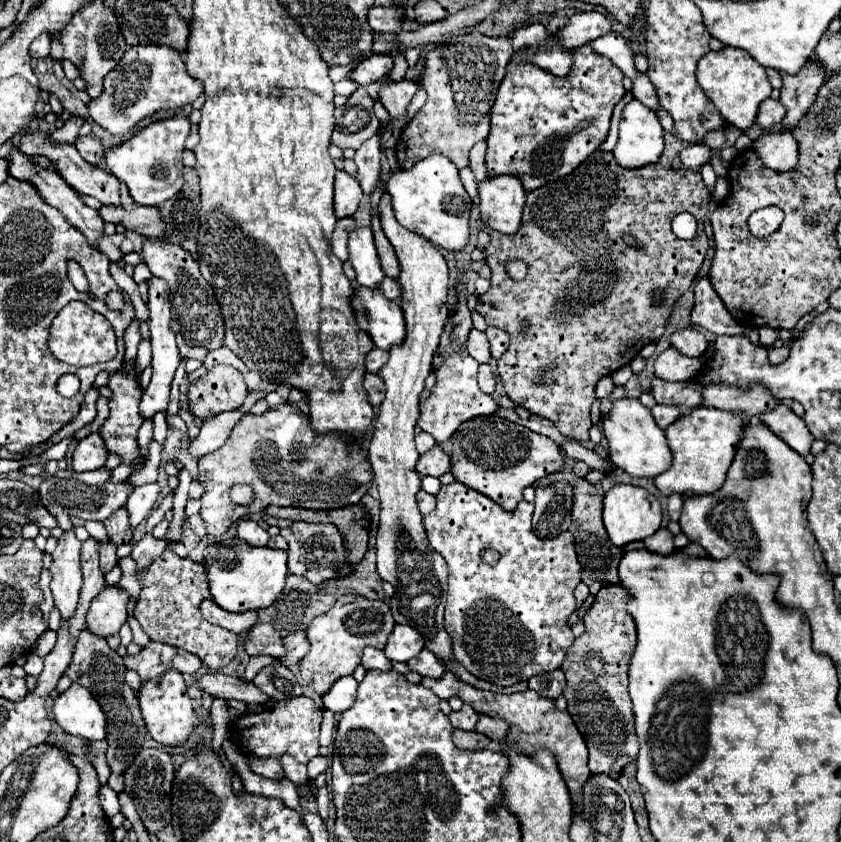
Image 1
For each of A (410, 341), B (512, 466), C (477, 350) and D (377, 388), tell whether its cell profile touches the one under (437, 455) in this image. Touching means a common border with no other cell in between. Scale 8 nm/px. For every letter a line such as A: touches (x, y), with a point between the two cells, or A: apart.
A: touches (415, 467)
B: touches (450, 463)
C: apart
D: apart

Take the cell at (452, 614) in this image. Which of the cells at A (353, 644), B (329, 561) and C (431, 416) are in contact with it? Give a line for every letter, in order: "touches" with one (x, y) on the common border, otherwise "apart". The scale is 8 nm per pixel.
A: apart
B: apart
C: apart

